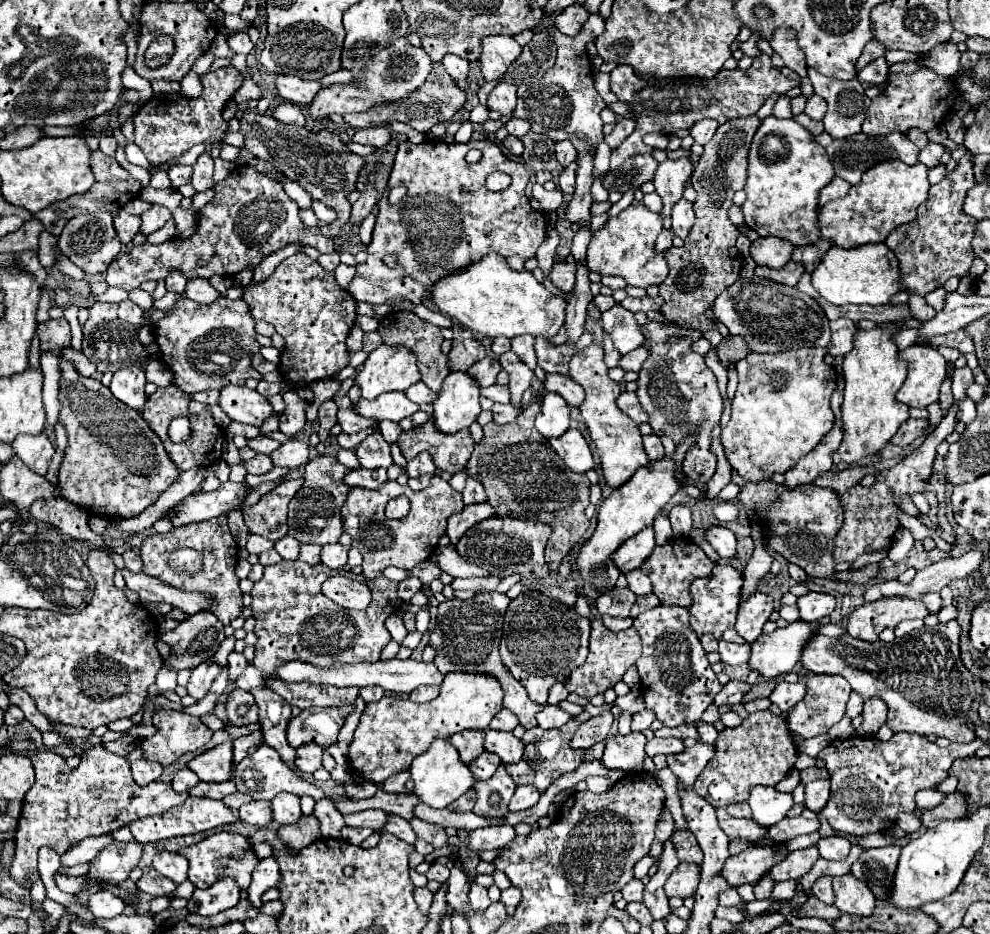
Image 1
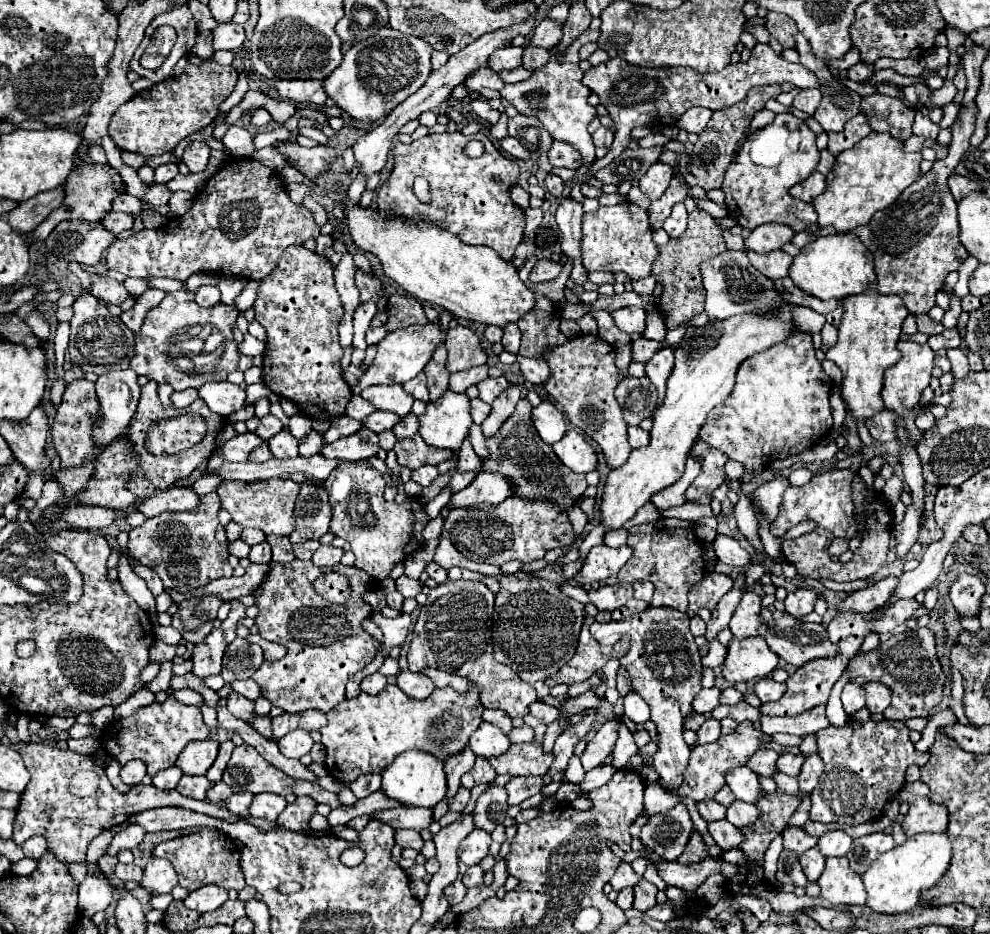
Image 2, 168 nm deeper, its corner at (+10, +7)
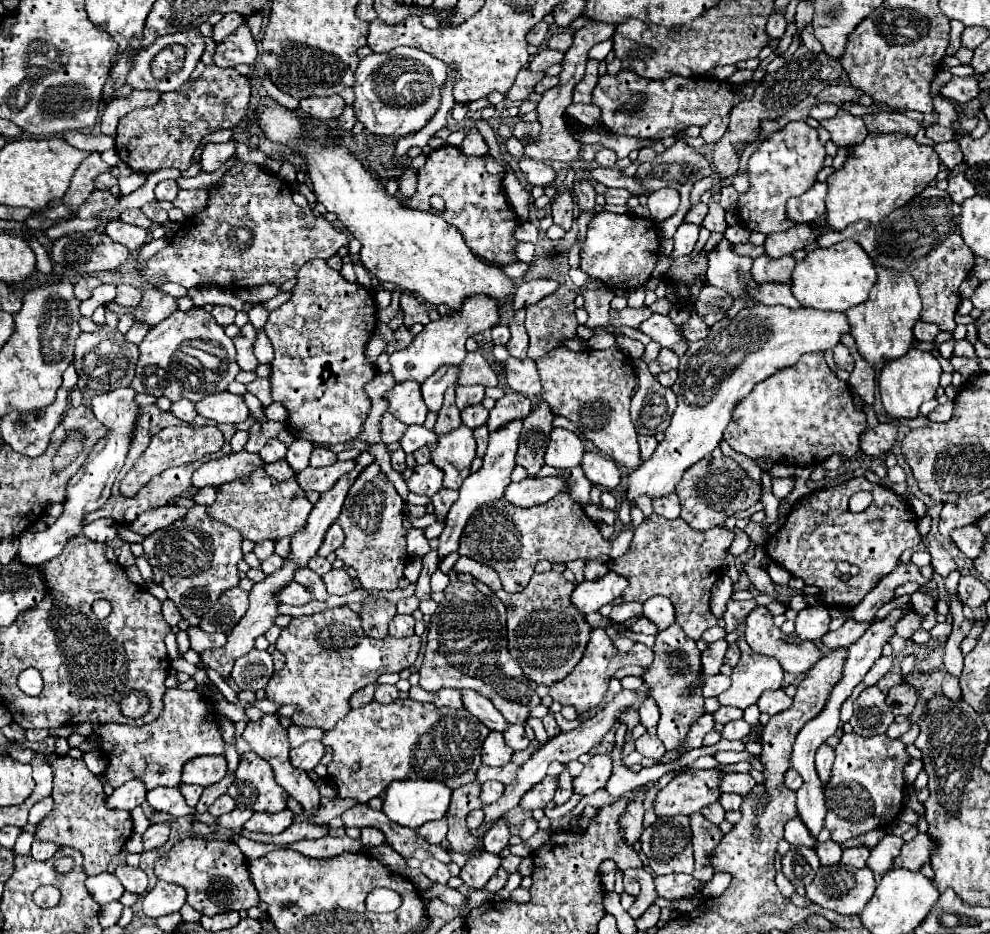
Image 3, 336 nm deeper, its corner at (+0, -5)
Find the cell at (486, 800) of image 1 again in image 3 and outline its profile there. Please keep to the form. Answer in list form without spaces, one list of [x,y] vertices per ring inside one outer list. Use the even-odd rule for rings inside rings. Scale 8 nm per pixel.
[[[498,819],[484,837],[484,849],[492,855],[498,855],[504,847],[508,847],[508,839],[510,839],[510,831],[508,831],[506,821]]]

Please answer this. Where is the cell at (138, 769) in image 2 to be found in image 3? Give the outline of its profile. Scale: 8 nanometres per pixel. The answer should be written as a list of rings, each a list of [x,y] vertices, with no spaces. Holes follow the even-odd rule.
[[[128,781],[122,787],[114,789],[110,797],[106,797],[106,807],[110,809],[124,809],[132,811],[134,807],[146,801],[146,787],[142,781]]]

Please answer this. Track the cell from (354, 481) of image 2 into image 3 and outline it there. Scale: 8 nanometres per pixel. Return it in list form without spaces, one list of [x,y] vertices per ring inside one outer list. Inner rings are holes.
[[[378,463],[368,465],[358,479],[354,481],[354,485],[348,491],[348,497],[344,501],[342,513],[338,517],[338,525],[344,529],[346,539],[344,543],[336,549],[336,557],[344,561],[346,567],[352,567],[358,571],[358,581],[362,585],[362,589],[366,591],[390,591],[398,587],[398,581],[402,579],[402,571],[404,565],[408,561],[406,555],[406,529],[402,525],[402,497],[394,491],[392,483],[386,481],[386,475],[382,473]]]

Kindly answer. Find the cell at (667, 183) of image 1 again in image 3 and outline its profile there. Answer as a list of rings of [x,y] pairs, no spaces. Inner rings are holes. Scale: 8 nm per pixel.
[[[666,187],[666,189],[658,189],[648,197],[648,209],[654,221],[664,221],[668,217],[672,217],[676,213],[680,205],[680,195],[678,191]]]

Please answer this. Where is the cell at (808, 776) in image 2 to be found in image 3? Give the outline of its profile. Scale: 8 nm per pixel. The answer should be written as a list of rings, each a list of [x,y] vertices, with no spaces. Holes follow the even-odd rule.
[[[822,743],[816,751],[816,771],[822,779],[822,783],[830,781],[830,773],[832,773],[832,763],[834,763],[834,747]]]

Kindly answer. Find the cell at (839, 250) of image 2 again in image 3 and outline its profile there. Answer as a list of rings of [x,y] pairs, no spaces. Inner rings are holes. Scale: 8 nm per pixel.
[[[844,239],[832,247],[818,247],[796,263],[790,281],[792,293],[802,307],[820,311],[846,311],[868,299],[870,289],[876,283],[876,269],[866,251],[852,239]]]

